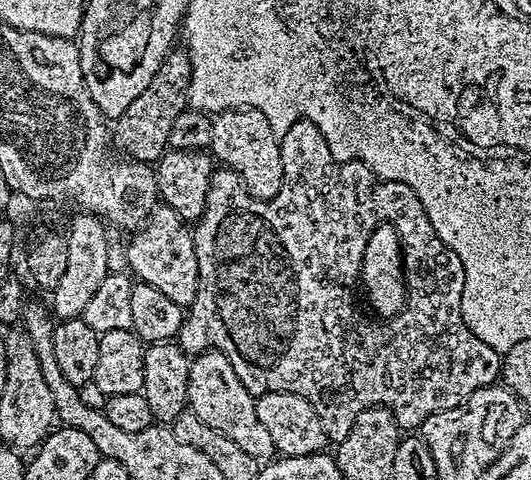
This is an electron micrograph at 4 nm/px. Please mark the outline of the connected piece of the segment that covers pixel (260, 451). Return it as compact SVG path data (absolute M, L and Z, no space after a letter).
M212 348L196 355L189 363L189 383L187 384L187 406L203 424L212 430L218 430L227 440L239 444L242 455L249 458L268 459L274 453L273 441L263 428L257 415L257 403L254 395L235 376L235 368L219 351Z

